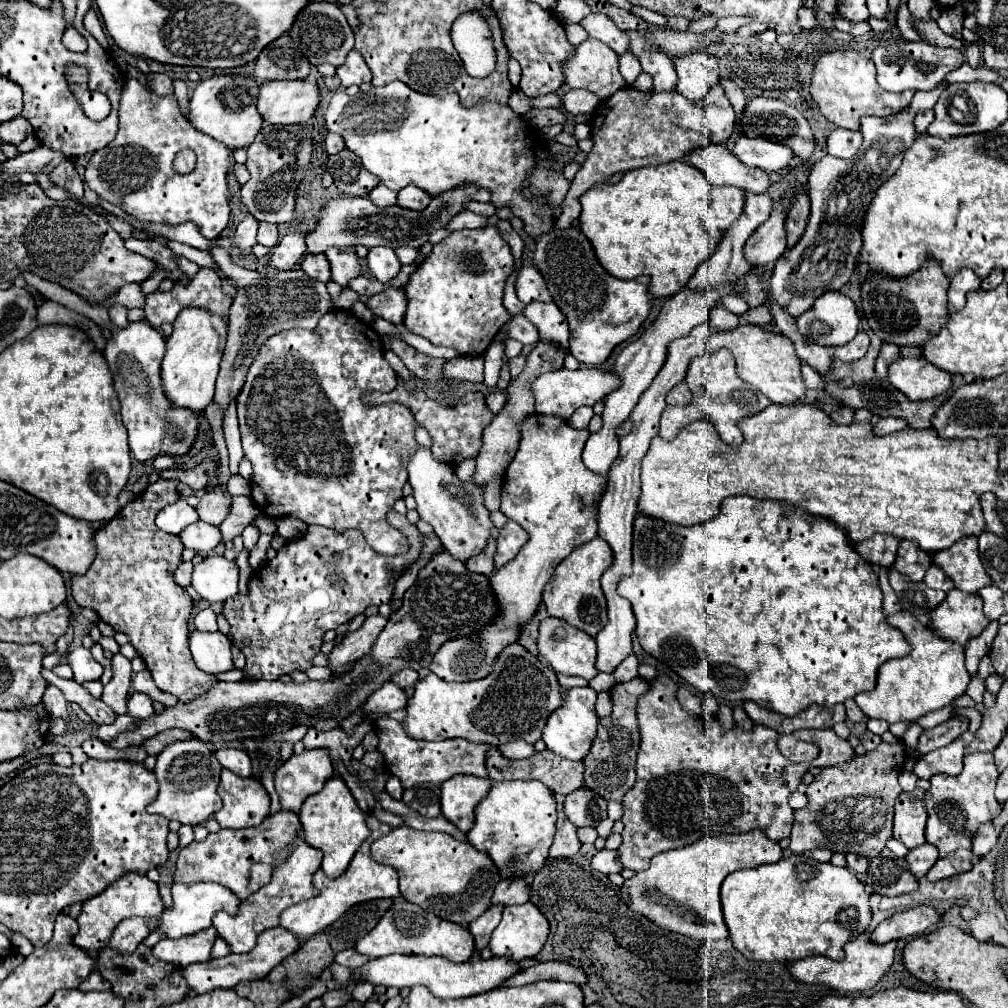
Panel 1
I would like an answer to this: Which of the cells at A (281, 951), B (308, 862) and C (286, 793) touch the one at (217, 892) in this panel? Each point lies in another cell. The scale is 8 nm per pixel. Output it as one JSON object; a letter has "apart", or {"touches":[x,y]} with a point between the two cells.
{"A":"apart","B":{"touches":[226,913]},"C":"apart"}

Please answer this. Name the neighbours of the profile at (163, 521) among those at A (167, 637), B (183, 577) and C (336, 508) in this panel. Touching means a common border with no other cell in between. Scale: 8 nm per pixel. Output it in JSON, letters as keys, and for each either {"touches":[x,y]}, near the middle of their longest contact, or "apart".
{"A":{"touches":[159,526]},"B":"apart","C":"apart"}

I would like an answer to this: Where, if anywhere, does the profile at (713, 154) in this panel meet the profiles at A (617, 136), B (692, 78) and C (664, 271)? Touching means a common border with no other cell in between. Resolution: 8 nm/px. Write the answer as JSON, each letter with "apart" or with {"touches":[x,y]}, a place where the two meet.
{"A":{"touches":[700,147]},"B":"apart","C":{"touches":[709,181]}}

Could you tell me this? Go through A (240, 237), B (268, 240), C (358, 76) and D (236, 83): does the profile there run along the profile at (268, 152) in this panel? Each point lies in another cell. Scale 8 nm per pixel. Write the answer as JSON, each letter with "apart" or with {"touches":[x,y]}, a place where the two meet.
{"A":{"touches":[252,216]},"B":{"touches":[268,222]},"C":"apart","D":{"touches":[256,135]}}

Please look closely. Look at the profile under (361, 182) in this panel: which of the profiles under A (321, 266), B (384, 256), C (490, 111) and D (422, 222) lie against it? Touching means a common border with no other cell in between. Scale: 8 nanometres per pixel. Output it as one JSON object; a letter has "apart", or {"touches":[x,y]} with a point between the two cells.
{"A":"apart","B":"apart","C":{"touches":[363,164]},"D":{"touches":[352,195]}}

